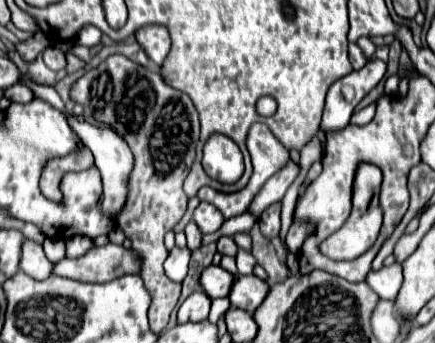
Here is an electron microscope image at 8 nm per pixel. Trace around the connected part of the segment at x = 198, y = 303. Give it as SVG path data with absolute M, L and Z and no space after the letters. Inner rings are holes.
M199 290L199 292L193 292L179 308L177 312L177 324L183 324L183 322L201 322L207 318L209 314L209 306L211 306L211 300Z

